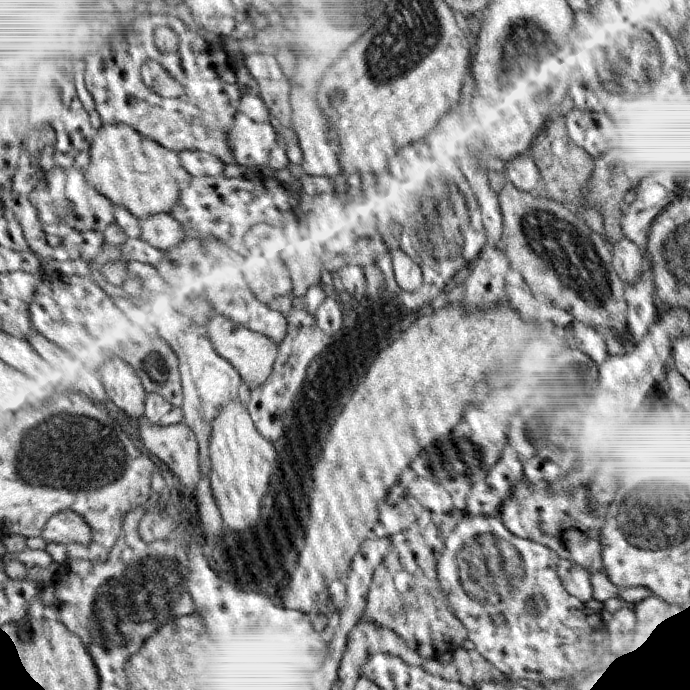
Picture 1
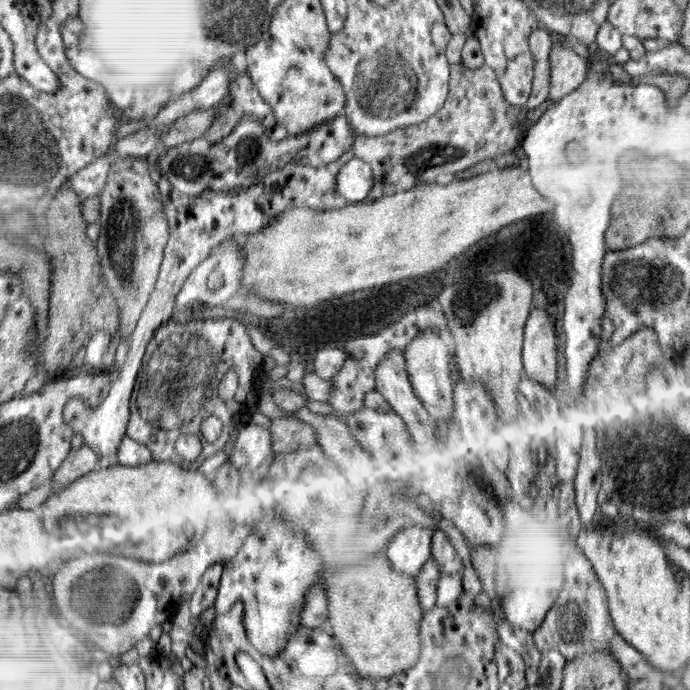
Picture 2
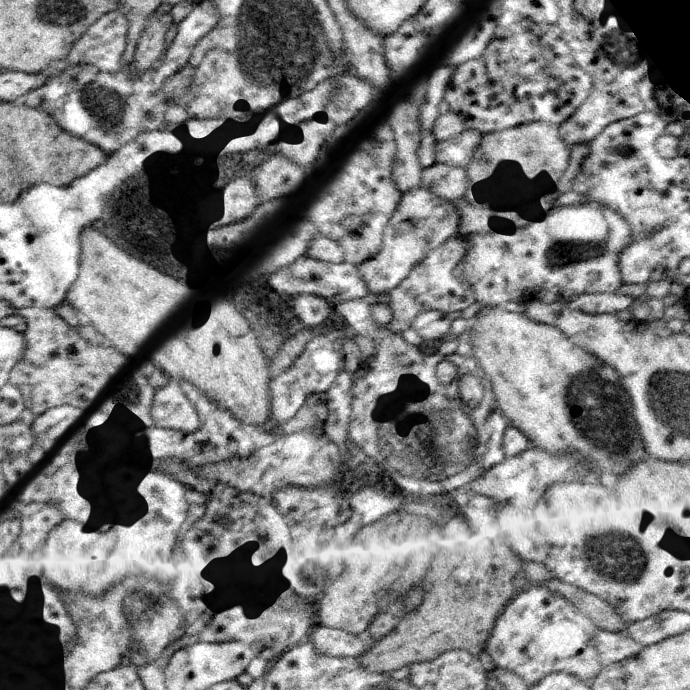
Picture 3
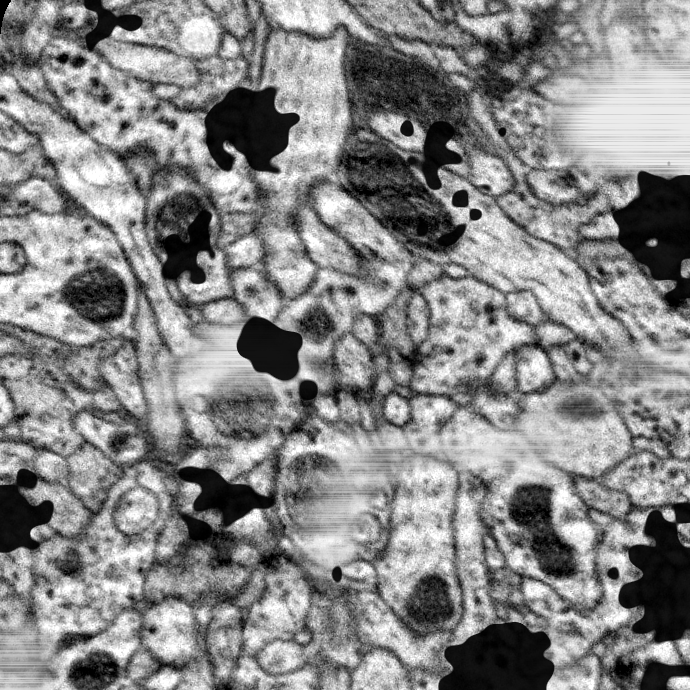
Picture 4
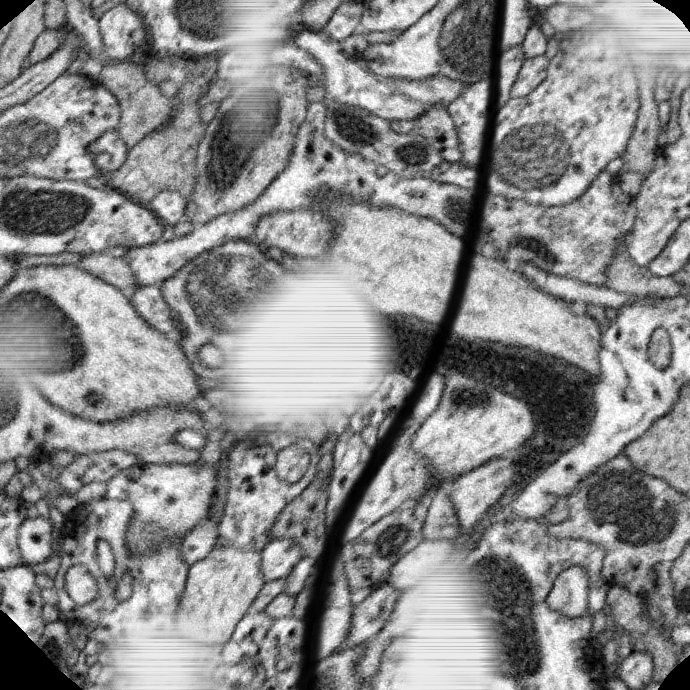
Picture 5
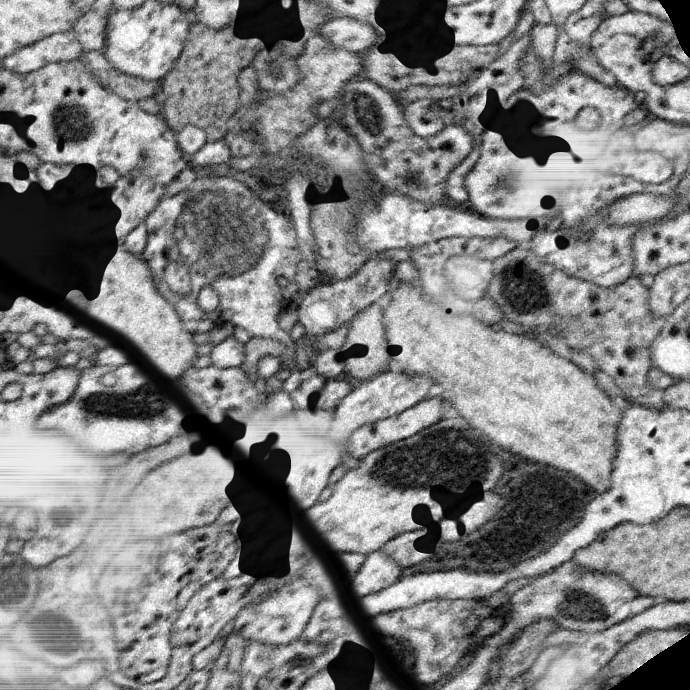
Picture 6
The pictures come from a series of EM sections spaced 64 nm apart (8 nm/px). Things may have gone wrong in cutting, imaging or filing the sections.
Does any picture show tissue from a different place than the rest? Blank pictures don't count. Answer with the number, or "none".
none

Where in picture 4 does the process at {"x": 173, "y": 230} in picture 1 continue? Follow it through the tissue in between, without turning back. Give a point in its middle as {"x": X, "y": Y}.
{"x": 535, "y": 371}

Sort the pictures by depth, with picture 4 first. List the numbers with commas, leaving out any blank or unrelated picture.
4, 6, 3, 2, 5, 1

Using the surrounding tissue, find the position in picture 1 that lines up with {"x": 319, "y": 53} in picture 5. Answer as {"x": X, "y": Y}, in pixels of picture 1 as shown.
{"x": 649, "y": 357}

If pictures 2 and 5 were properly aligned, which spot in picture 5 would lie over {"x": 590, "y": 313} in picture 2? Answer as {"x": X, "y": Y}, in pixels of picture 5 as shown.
{"x": 562, "y": 494}

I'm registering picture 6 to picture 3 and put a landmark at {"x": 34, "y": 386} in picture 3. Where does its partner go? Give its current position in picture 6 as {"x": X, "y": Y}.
{"x": 640, "y": 307}

